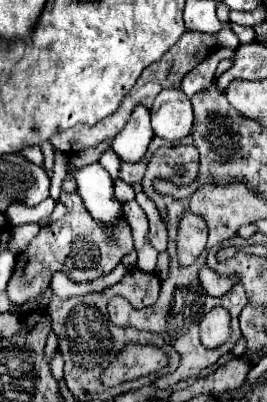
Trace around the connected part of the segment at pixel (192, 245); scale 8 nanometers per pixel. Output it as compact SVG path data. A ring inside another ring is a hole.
M184 214L178 230L178 260L182 266L196 262L200 252L206 248L206 224L200 216Z

